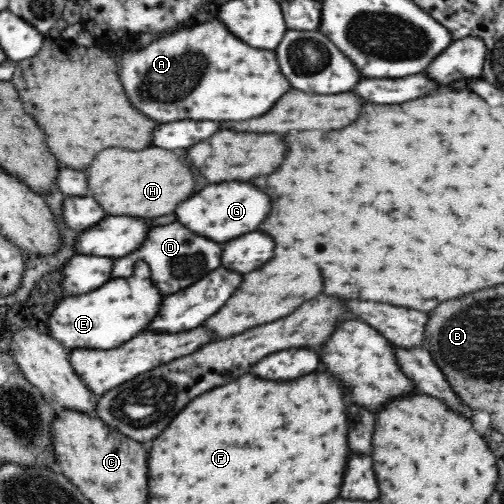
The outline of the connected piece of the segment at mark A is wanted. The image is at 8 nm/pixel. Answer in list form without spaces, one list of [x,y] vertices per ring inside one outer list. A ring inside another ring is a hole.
[[[218,14],[208,22],[194,23],[194,26],[182,29],[152,41],[147,47],[131,52],[131,39],[121,44],[100,44],[103,50],[115,48],[122,54],[116,64],[120,64],[120,80],[126,88],[126,94],[132,104],[146,116],[156,122],[174,122],[174,120],[250,120],[264,116],[286,92],[292,90],[286,76],[280,72],[278,56],[270,50],[256,50],[244,44],[232,34]]]

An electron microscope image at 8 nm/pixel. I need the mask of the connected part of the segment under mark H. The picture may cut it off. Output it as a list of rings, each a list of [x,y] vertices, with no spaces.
[[[156,146],[146,150],[102,150],[96,162],[88,168],[88,180],[92,196],[100,202],[106,214],[112,216],[166,216],[168,212],[174,212],[180,202],[192,196],[196,188],[196,178],[180,156],[176,156],[172,150],[162,150]]]

